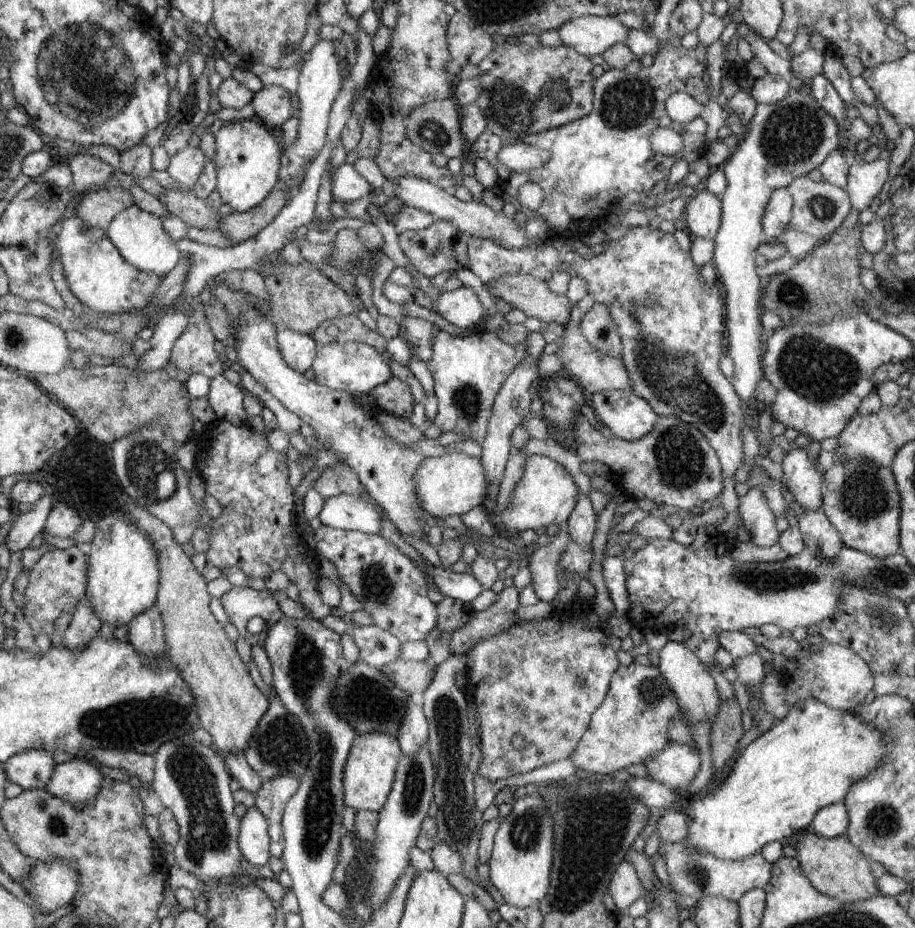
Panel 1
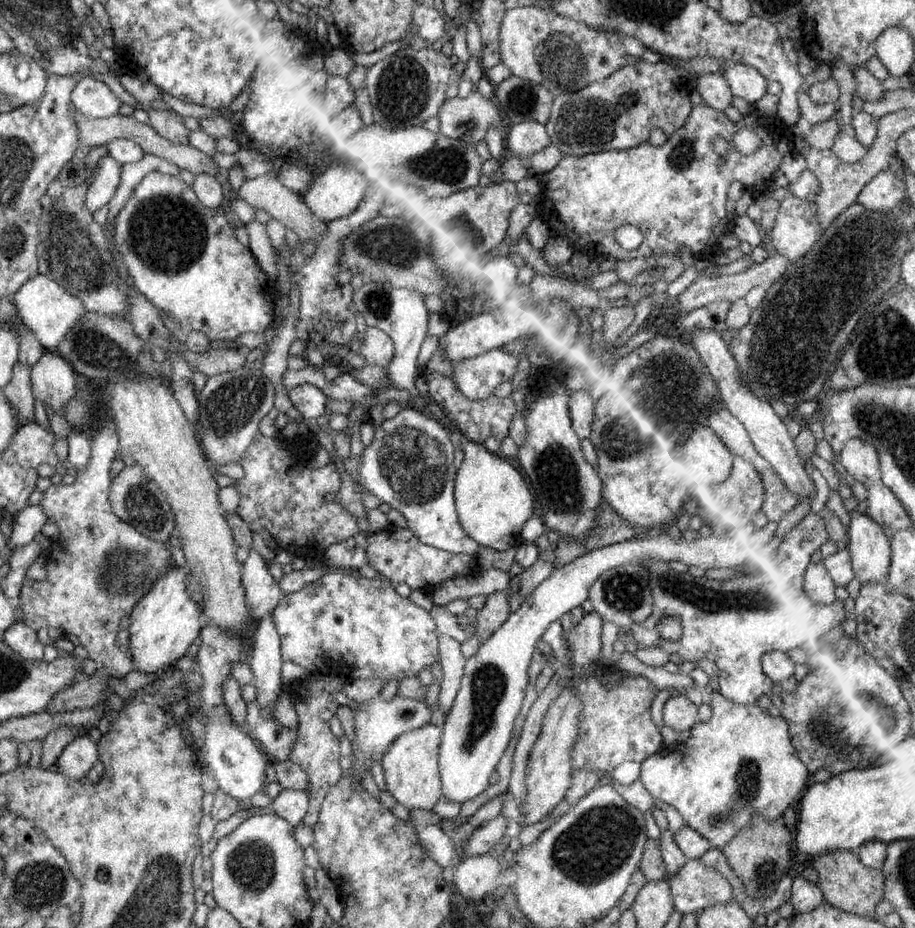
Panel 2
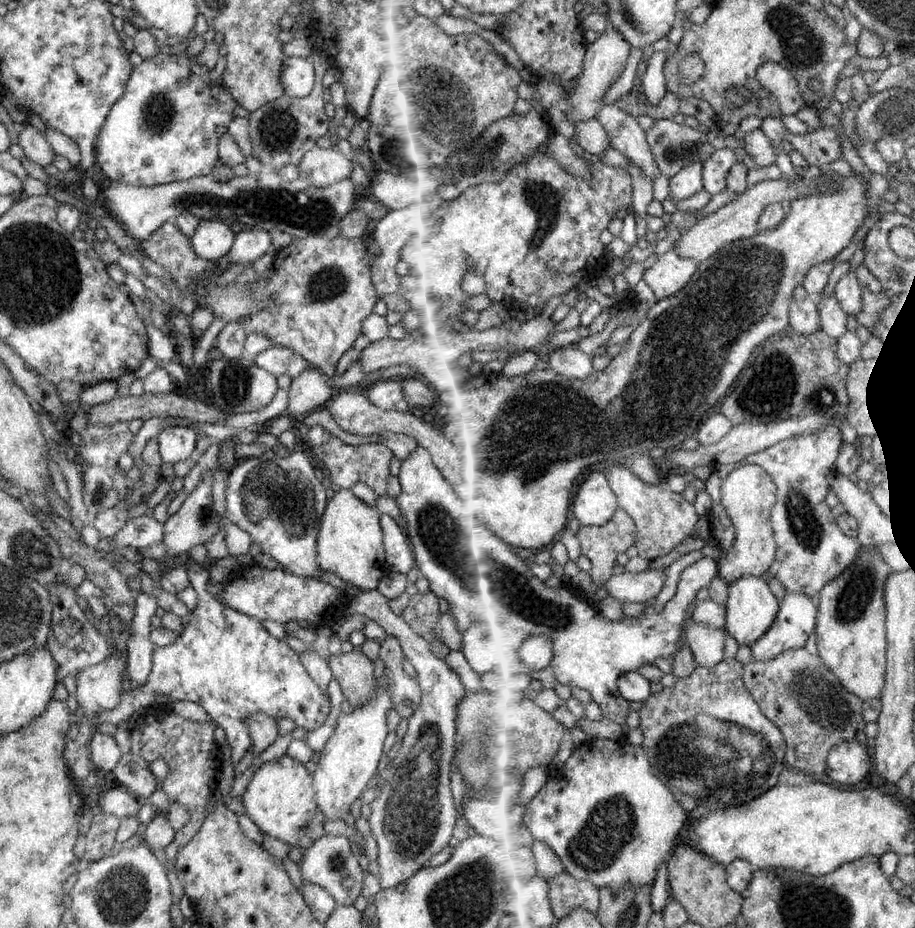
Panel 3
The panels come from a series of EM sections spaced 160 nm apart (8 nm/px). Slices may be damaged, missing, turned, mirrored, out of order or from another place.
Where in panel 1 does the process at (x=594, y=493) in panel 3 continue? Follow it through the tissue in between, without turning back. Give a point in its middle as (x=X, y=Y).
(x=625, y=414)

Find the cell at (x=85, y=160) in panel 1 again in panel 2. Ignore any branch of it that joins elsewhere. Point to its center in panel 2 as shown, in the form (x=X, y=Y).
(x=167, y=124)

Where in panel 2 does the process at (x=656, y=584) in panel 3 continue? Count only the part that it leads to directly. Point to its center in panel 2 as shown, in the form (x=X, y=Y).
(x=480, y=726)

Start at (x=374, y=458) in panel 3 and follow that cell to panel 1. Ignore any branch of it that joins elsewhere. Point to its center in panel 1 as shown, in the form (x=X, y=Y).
(x=396, y=398)

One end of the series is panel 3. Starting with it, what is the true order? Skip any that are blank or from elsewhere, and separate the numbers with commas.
3, 2, 1

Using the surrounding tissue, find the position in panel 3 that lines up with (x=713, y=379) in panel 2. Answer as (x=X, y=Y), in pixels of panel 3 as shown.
(x=591, y=413)

